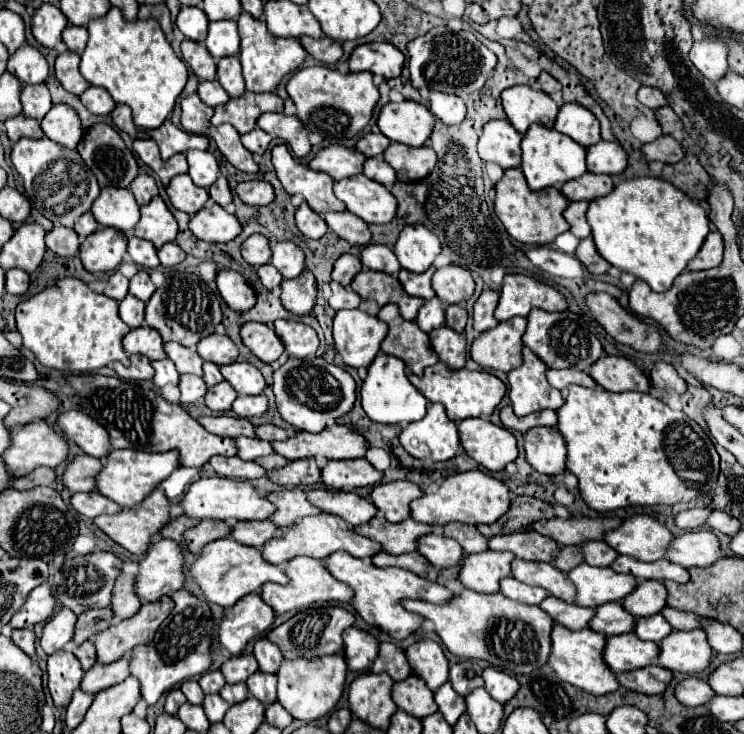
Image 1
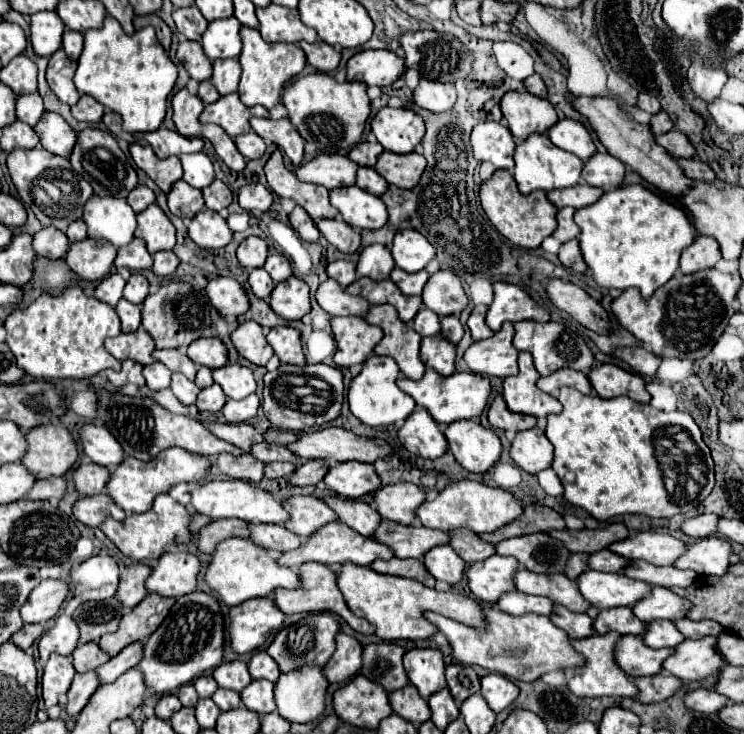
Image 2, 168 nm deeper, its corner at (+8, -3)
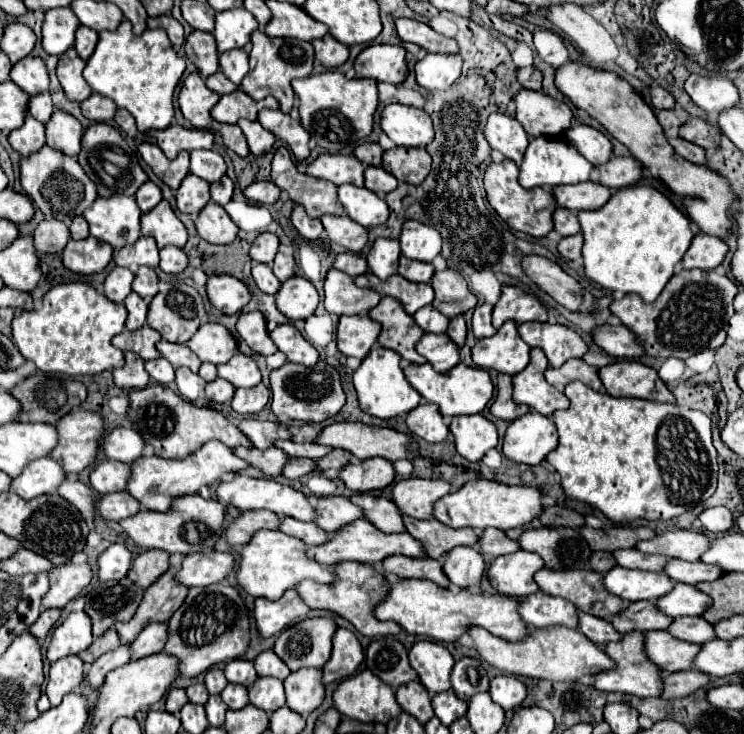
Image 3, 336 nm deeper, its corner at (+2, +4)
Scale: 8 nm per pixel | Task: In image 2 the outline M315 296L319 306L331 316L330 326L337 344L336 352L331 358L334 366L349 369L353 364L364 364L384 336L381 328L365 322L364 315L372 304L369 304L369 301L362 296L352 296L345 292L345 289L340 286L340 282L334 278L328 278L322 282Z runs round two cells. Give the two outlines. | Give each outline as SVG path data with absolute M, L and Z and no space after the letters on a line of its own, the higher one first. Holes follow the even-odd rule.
M328 278L322 282L315 296L319 306L331 317L364 317L372 306L362 296L352 296L345 292L340 282L334 278Z
M360 316L331 317L330 326L337 344L331 359L339 368L364 364L384 336L381 328L365 322Z

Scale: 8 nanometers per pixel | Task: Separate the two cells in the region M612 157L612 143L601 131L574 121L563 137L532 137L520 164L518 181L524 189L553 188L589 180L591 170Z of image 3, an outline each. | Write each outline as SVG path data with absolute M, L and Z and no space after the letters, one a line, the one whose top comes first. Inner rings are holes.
M574 121L564 132L563 139L568 141L572 147L576 147L584 159L597 167L612 157L612 143L601 131Z
M532 137L520 164L518 181L524 189L553 188L556 185L575 184L589 180L593 164L584 159L563 137Z

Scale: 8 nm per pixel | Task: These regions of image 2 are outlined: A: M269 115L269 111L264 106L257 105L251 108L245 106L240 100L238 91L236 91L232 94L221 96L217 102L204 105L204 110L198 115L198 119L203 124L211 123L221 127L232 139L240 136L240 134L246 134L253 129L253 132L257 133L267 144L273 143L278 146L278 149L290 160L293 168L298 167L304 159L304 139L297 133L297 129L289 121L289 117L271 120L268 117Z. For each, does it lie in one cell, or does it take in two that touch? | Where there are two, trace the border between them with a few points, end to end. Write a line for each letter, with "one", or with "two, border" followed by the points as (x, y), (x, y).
A: two, border (267, 117), (254, 115), (249, 120), (251, 128)

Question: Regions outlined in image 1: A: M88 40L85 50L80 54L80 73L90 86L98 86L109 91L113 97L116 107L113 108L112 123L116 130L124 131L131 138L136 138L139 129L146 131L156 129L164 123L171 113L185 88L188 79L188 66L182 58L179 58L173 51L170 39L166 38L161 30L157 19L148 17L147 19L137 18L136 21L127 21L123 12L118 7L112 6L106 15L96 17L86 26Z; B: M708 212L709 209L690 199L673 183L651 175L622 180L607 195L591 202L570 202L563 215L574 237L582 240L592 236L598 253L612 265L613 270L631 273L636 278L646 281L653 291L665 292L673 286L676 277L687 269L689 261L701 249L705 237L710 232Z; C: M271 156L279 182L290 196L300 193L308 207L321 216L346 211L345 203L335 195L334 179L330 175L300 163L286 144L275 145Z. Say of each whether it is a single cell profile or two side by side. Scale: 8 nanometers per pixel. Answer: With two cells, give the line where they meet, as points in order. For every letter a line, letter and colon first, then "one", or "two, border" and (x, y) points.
A: two, border (116, 104), (123, 103), (129, 108), (132, 121), (138, 129)
B: two, border (589, 202), (585, 218), (590, 226), (592, 235)
C: one

